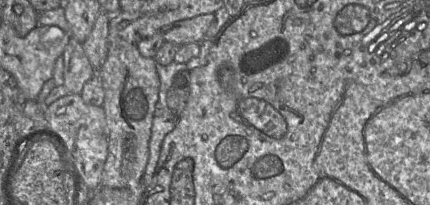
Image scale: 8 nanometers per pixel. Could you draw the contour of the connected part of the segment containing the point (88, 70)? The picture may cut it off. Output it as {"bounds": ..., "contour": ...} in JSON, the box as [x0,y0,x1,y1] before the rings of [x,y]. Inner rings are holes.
{"bounds":[64,37,97,94],"contour":[[[71,37],[64,52],[64,85],[72,94],[81,94],[84,84],[97,71],[91,65],[83,43]]]}

